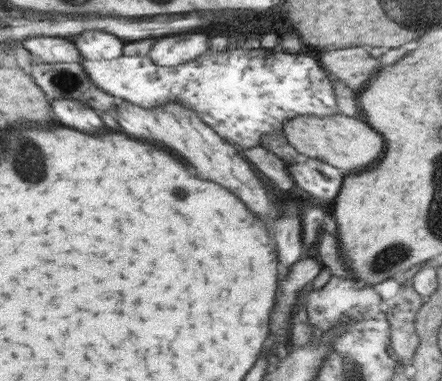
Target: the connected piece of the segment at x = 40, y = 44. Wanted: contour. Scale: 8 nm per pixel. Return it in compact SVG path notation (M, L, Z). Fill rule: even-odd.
M29 37L22 42L35 59L45 63L79 63L82 53L72 39Z

